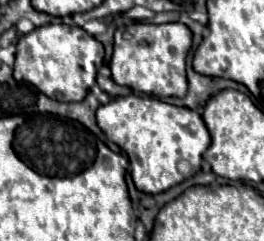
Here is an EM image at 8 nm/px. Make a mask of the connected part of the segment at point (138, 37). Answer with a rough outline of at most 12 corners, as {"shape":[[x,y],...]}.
{"shape":[[182,22],[120,26],[112,80],[186,96],[192,32]]}

